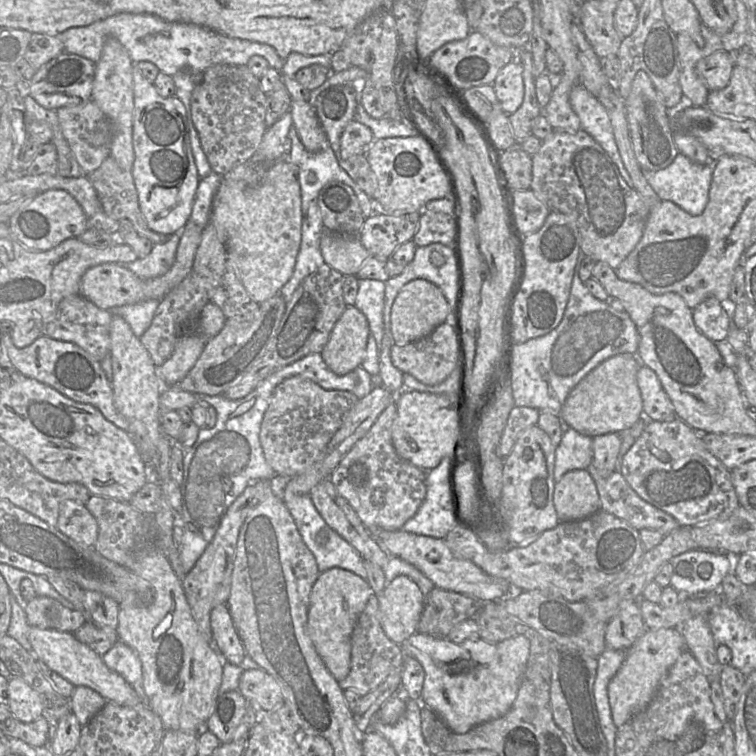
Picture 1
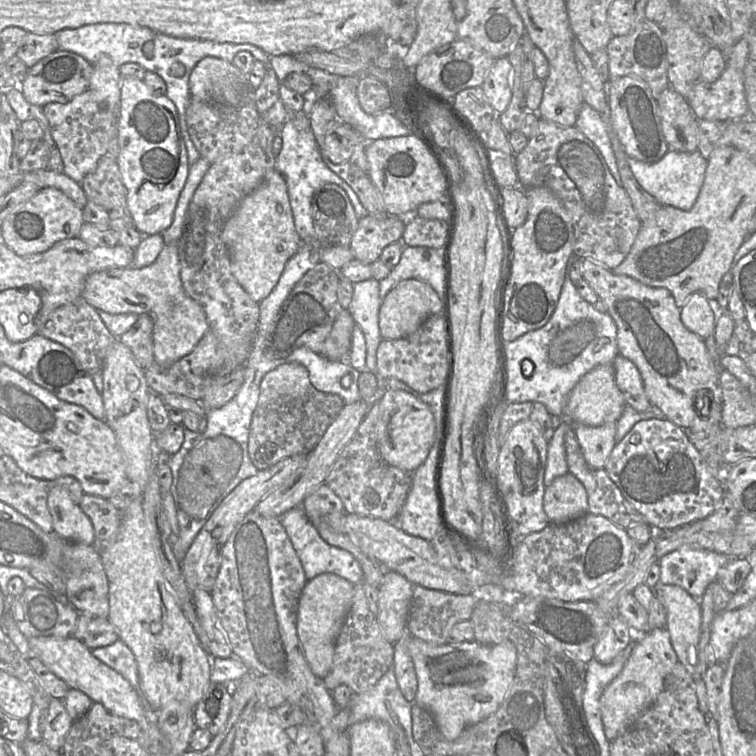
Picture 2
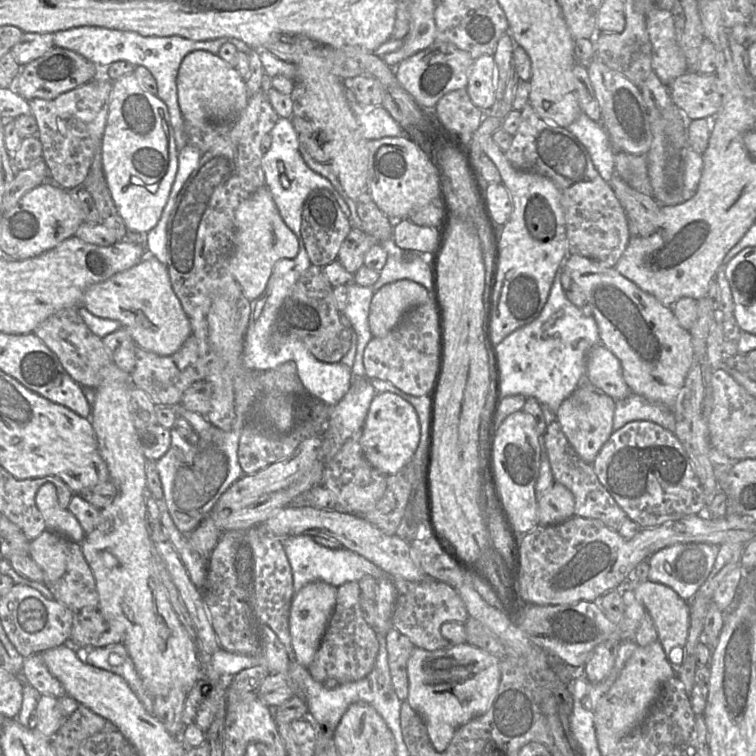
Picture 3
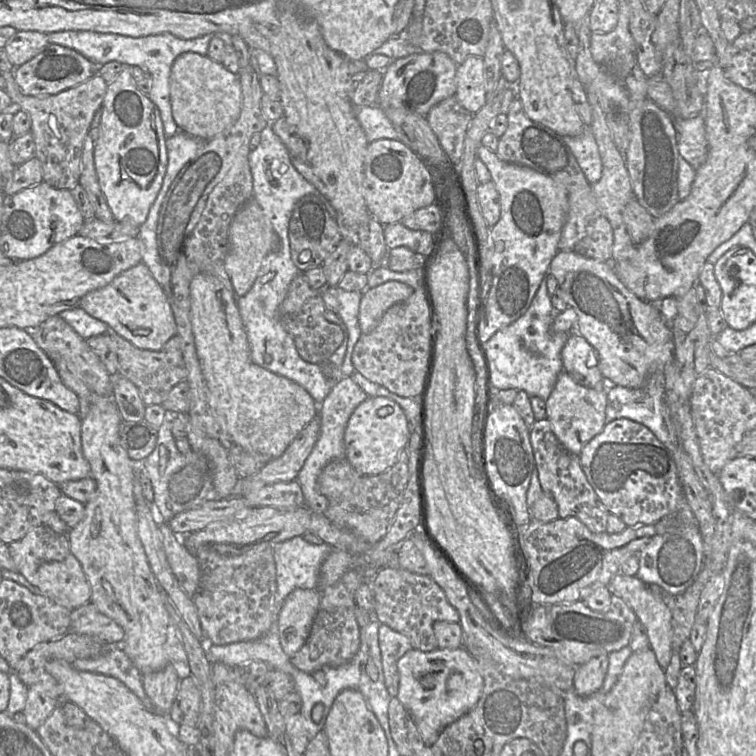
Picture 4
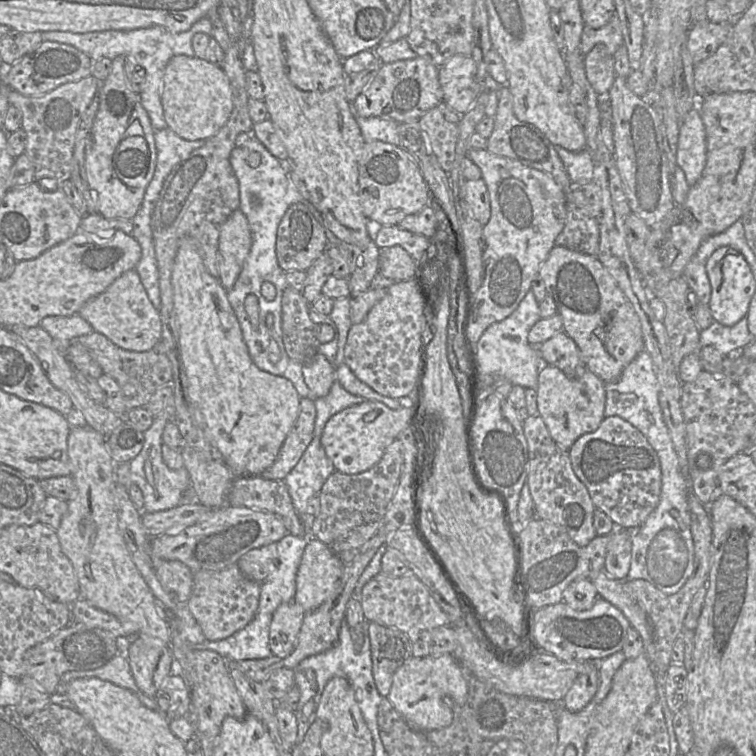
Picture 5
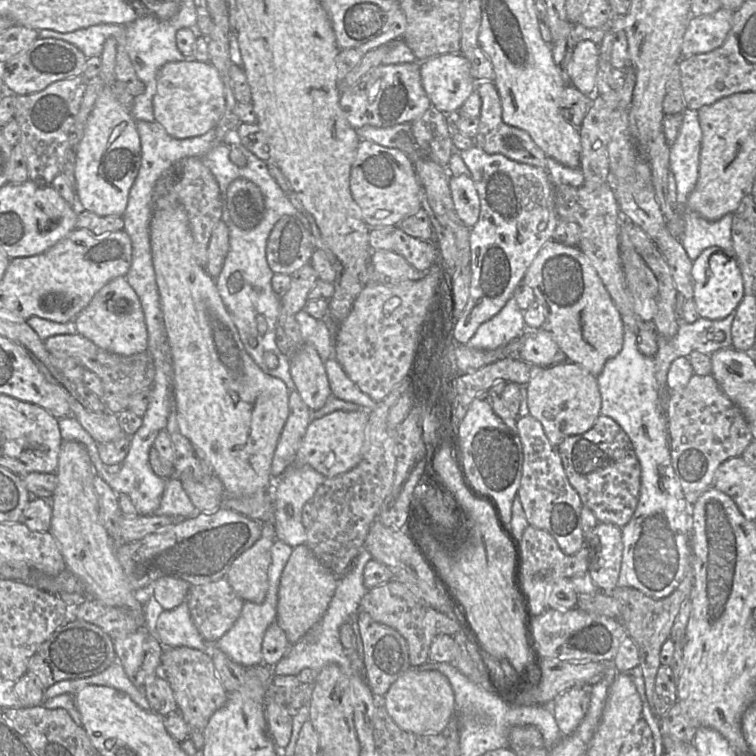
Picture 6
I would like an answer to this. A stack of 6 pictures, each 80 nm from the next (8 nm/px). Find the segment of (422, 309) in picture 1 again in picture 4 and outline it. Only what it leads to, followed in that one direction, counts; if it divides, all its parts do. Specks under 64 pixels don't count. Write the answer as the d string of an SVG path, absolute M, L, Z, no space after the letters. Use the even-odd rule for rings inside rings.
M388 281L362 291L358 317L362 333L373 331L390 307L406 300L413 292L410 285L399 281Z

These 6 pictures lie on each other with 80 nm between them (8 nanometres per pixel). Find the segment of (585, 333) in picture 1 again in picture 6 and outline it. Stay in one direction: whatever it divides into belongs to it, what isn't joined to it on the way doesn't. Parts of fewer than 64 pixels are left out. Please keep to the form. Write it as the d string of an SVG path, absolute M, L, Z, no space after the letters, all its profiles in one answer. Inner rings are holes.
M513 297L498 314L479 326L473 337L466 345L481 350L504 348L522 336L525 329L526 324L524 321L524 311L517 306L517 303Z

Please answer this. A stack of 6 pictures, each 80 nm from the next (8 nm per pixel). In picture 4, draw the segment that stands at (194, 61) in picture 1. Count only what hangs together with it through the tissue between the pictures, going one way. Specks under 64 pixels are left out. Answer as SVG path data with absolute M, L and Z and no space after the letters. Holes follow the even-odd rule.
M67 30L52 32L47 34L49 43L55 43L67 48L71 48L96 66L103 65L110 61L121 62L127 66L138 66L146 70L152 80L151 90L147 93L149 99L158 108L164 131L167 137L181 132L175 123L170 102L170 73L175 59L187 52L206 55L209 42L212 38L222 40L226 45L232 45L233 39L227 33L214 33L194 39L182 39L169 33L155 34L149 36L133 37L115 33L101 33L85 30Z

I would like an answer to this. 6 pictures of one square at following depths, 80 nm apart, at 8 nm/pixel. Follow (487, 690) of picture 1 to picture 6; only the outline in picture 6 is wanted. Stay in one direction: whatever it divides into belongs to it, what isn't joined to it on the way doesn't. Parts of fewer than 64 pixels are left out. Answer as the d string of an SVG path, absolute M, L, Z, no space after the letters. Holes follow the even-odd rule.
M410 667L392 683L382 701L394 722L415 734L441 733L451 724L455 714L453 689L447 677L437 670Z

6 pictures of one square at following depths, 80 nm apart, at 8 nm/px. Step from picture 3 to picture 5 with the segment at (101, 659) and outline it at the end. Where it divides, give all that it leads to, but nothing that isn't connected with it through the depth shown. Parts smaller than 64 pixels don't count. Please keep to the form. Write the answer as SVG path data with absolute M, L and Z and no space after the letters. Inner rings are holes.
M118 653L105 665L95 670L70 671L66 673L59 683L59 691L61 691L67 683L80 678L98 678L125 688L134 693L144 707L152 711L158 711L155 700L144 694L138 688L133 678L128 659L124 653Z

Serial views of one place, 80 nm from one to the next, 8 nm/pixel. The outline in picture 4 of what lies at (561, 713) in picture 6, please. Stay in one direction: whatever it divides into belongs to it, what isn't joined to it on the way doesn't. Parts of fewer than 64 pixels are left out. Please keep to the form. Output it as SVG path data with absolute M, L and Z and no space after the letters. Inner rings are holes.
M609 654L593 657L577 668L573 689L579 697L596 693L603 685L609 666Z

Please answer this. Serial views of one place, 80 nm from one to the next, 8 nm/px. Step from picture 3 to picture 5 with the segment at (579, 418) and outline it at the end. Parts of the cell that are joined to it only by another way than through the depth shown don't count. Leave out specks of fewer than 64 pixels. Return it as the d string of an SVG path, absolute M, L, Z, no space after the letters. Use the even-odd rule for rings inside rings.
M547 365L538 377L537 408L553 440L569 450L581 436L596 431L605 419L605 382L586 371L580 378L572 378L560 368Z

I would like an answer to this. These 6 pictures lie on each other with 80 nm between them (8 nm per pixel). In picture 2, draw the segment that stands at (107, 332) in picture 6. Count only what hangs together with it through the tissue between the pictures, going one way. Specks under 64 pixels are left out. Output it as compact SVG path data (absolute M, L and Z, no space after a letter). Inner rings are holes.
M165 245L157 259L143 268L116 268L91 273L81 297L92 307L111 314L147 314L153 321L154 361L167 368L189 354L209 330L206 314L183 289L176 245Z

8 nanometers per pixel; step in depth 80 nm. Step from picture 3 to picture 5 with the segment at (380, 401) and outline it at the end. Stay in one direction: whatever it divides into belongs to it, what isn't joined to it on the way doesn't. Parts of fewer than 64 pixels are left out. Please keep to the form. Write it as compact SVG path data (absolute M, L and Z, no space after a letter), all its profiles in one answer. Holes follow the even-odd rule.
M366 400L332 416L320 435L321 445L337 472L359 474L377 464L401 432L414 425L412 412L409 407L392 409L382 402Z

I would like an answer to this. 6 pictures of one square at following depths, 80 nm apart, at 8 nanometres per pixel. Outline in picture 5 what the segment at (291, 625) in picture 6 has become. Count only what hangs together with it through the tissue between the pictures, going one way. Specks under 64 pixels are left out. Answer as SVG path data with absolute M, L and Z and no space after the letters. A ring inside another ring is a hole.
M310 538L296 575L293 600L307 613L335 599L344 572L339 557L323 542Z

